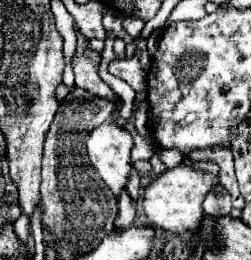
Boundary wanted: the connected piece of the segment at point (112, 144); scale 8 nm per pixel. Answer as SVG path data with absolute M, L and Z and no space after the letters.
M102 123L88 137L88 157L92 167L100 173L116 197L128 185L132 169L132 147L132 135L126 129L110 123Z

